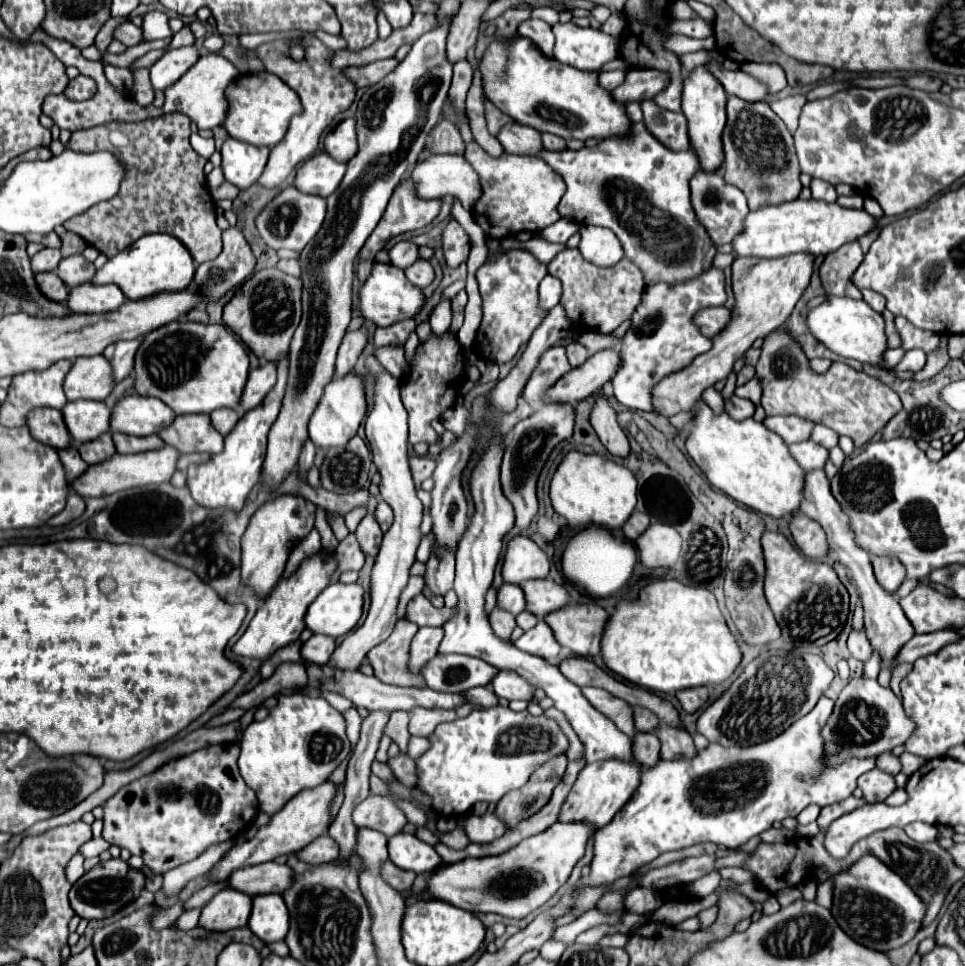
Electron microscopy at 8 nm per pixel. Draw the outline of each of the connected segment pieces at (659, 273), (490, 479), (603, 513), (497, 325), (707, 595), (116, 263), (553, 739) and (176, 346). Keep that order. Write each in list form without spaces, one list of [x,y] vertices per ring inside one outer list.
[[[635,123],[631,127],[631,135],[627,137],[603,139],[593,149],[583,147],[579,151],[543,151],[541,157],[567,183],[567,191],[559,203],[561,217],[567,217],[579,225],[599,225],[611,229],[619,237],[625,249],[625,257],[643,271],[645,287],[651,287],[659,281],[667,285],[683,283],[713,267],[717,247],[709,239],[705,227],[697,221],[689,199],[689,181],[699,169],[699,161],[691,149],[673,153],[657,139],[653,139],[643,123]]]
[[[493,431],[487,449],[483,451],[481,459],[477,461],[475,469],[471,471],[469,491],[471,491],[471,499],[475,505],[475,513],[471,515],[471,521],[469,521],[469,525],[459,541],[459,547],[457,547],[455,593],[459,597],[459,603],[457,603],[457,615],[443,625],[445,637],[439,645],[439,655],[459,653],[459,655],[469,655],[469,657],[479,657],[497,669],[515,671],[523,679],[527,679],[533,687],[543,689],[547,693],[547,697],[551,697],[555,701],[555,707],[567,715],[573,729],[581,737],[581,741],[585,745],[585,757],[589,763],[605,761],[611,757],[621,759],[621,761],[635,761],[631,737],[621,733],[613,725],[613,721],[609,721],[603,713],[597,713],[597,709],[581,693],[579,685],[575,685],[567,677],[563,677],[555,665],[543,661],[541,657],[531,657],[529,653],[519,651],[511,643],[505,643],[493,635],[489,619],[483,611],[485,593],[493,581],[493,571],[495,571],[495,565],[497,565],[499,553],[501,553],[501,541],[503,541],[505,533],[509,533],[515,525],[513,505],[505,499],[505,495],[501,491],[501,481],[499,481],[499,467],[501,467],[503,451],[505,451],[505,435],[499,431]]]
[[[569,451],[557,465],[551,483],[549,499],[561,517],[567,519],[571,527],[601,525],[605,529],[621,529],[629,519],[637,503],[637,481],[629,469],[597,453]]]
[[[487,239],[489,247],[489,259],[483,267],[477,271],[477,283],[481,293],[481,311],[483,319],[477,329],[475,347],[481,357],[487,357],[495,363],[507,363],[511,361],[521,345],[529,343],[529,337],[541,325],[541,321],[547,317],[549,311],[539,307],[539,293],[537,287],[541,279],[547,275],[547,265],[537,261],[533,253],[525,249],[509,249],[503,251],[499,241]]]
[[[675,579],[653,581],[639,591],[637,599],[623,599],[615,605],[615,611],[605,623],[605,631],[601,635],[601,655],[603,663],[613,673],[657,693],[673,693],[701,685],[719,685],[727,681],[735,667],[741,663],[739,645],[717,607],[715,595],[705,587],[687,587]]]
[[[143,235],[139,241],[111,257],[93,277],[93,283],[115,283],[127,299],[143,299],[161,291],[185,289],[195,275],[189,249],[171,235]]]
[[[501,705],[489,707],[485,711],[475,709],[465,719],[457,719],[457,721],[439,725],[433,737],[429,737],[429,741],[433,743],[431,749],[417,759],[417,773],[419,773],[417,787],[433,797],[433,809],[445,817],[463,815],[471,811],[471,807],[479,801],[497,803],[505,793],[513,789],[521,789],[539,765],[547,763],[549,759],[569,749],[569,739],[565,737],[557,721],[545,715],[533,717],[529,711],[515,713],[509,707],[501,707]]]
[[[175,321],[143,337],[135,353],[135,391],[161,399],[175,415],[211,413],[219,407],[235,409],[249,373],[243,343],[223,325]]]

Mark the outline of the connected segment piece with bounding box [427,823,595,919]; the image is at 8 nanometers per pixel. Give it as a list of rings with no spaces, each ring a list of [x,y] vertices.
[[[553,823],[543,833],[523,839],[513,849],[481,859],[465,859],[455,865],[441,865],[427,883],[427,889],[461,909],[471,913],[497,913],[511,919],[523,919],[531,911],[545,905],[555,891],[569,879],[575,863],[585,853],[585,843],[595,829],[583,823]]]

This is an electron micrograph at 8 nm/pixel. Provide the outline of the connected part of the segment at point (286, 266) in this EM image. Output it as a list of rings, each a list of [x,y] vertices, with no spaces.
[[[279,259],[279,263],[275,267],[281,269],[281,271],[285,271],[287,275],[299,277],[299,263],[297,263],[297,259]]]

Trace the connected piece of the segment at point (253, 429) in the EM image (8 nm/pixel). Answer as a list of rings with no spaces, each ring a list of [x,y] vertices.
[[[289,355],[281,361],[277,361],[277,383],[273,389],[265,395],[263,405],[247,411],[237,425],[231,429],[229,435],[225,435],[225,447],[219,455],[211,455],[205,463],[193,463],[187,469],[187,487],[193,495],[193,499],[199,505],[205,507],[231,507],[241,509],[247,501],[249,491],[261,481],[261,467],[265,461],[265,449],[267,449],[267,433],[277,419],[277,413],[281,409],[281,399],[285,395],[289,375]]]

